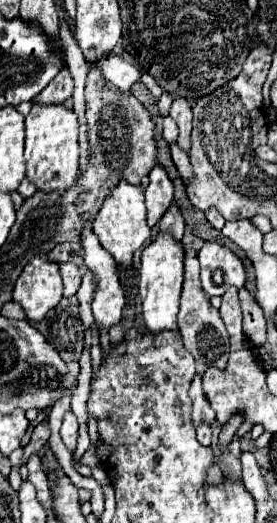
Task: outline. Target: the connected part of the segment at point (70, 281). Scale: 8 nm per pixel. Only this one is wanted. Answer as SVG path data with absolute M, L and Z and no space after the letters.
M61 263L59 265L61 269L61 277L63 277L63 283L65 283L65 297L73 297L77 293L77 289L81 287L81 269L73 263Z

